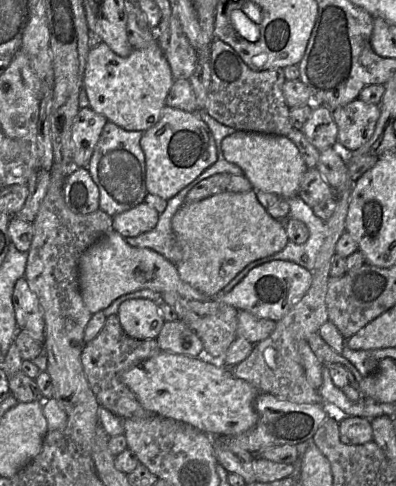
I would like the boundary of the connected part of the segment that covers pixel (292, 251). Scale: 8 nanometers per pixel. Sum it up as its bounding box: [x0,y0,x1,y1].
[222,241,315,294]

